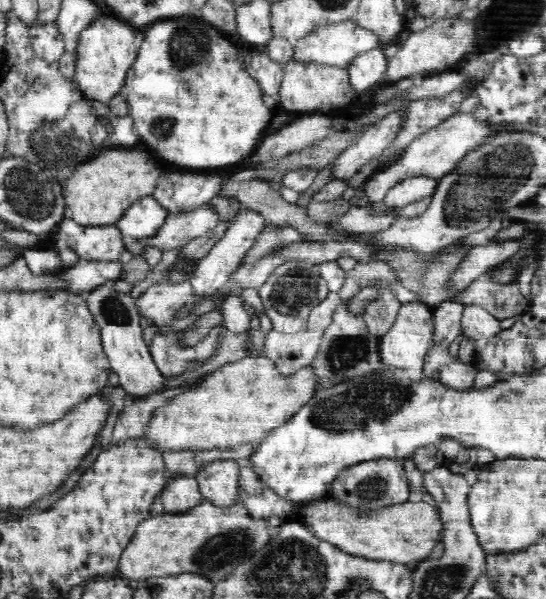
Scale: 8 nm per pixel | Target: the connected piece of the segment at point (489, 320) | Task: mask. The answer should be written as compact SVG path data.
M466 305L462 316L462 330L468 339L493 336L501 330L501 318L495 316L486 305Z

